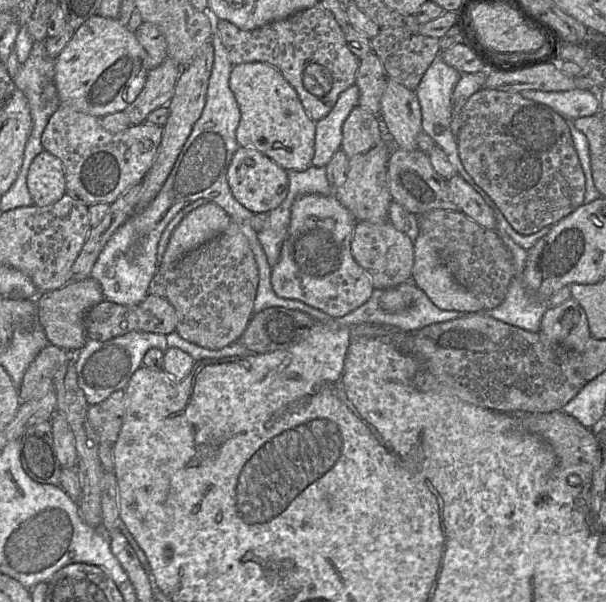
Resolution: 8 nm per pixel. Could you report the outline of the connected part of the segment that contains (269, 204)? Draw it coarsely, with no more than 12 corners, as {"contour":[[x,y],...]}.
{"contour":[[239,147],[227,172],[235,199],[254,214],[286,198],[287,171]]}

